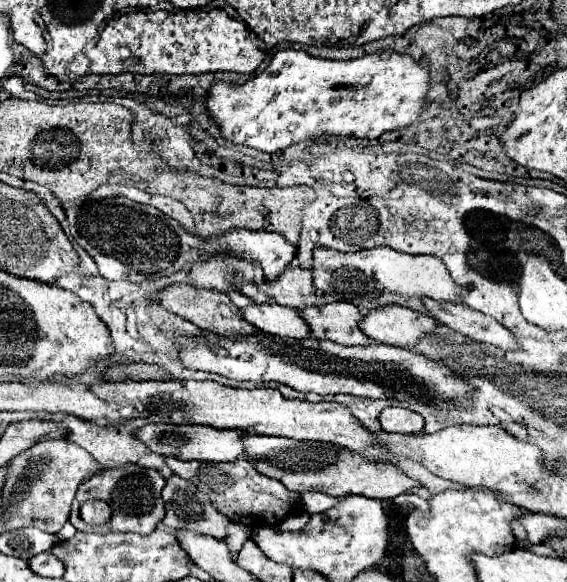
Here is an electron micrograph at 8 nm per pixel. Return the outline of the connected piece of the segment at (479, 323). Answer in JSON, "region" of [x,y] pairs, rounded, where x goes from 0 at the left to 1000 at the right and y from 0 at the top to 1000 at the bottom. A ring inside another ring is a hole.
{"region":[[[746,512],[753,536],[778,557],[788,557],[795,567],[827,577],[831,584],[862,588],[887,601],[908,601],[908,577],[884,560],[873,546],[827,529],[824,522],[771,519],[764,512]]]}

